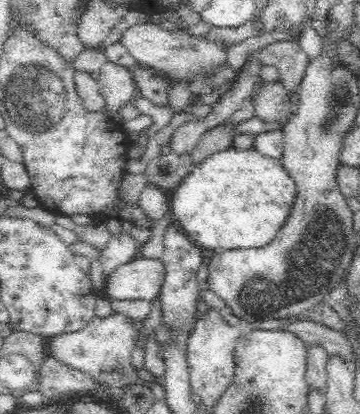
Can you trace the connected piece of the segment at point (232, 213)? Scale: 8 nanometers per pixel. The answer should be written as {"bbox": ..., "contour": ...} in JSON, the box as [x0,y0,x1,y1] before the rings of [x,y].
{"bbox":[169,147,295,249],"contour":[[[229,147],[208,156],[204,162],[196,163],[176,188],[169,192],[170,217],[204,249],[260,248],[267,245],[282,226],[292,206],[295,190],[295,182],[284,170],[281,160],[269,158],[254,148],[241,150]]]}

